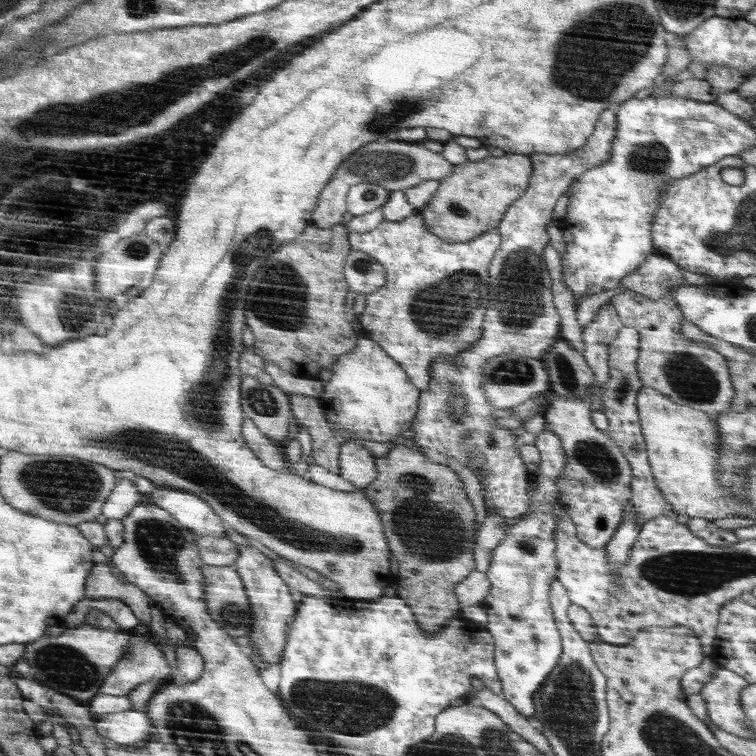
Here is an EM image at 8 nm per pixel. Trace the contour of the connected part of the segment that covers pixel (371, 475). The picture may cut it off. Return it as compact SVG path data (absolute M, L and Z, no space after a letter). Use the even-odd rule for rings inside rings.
M341 441L340 476L358 489L364 489L374 482L378 474L374 456L359 443Z

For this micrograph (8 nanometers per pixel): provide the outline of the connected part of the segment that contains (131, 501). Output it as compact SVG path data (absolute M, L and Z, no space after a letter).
M118 479L110 496L102 505L102 516L106 516L107 519L122 521L125 516L128 516L132 508L144 499L146 499L146 495L138 490L134 481Z

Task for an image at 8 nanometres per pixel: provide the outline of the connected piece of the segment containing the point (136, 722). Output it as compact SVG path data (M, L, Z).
M126 710L102 716L98 722L98 732L104 739L114 740L123 747L140 746L150 739L150 722L145 712Z

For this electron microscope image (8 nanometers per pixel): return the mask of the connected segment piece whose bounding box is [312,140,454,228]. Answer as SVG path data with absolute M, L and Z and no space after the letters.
M398 140L370 142L348 155L342 161L340 170L332 175L326 187L322 187L322 196L318 195L312 224L315 224L317 228L331 228L340 224L348 211L346 195L349 194L350 187L354 185L374 183L389 191L405 191L427 180L439 181L446 175L450 175L452 171L454 171L454 164L444 160L442 154L426 149L420 142Z

